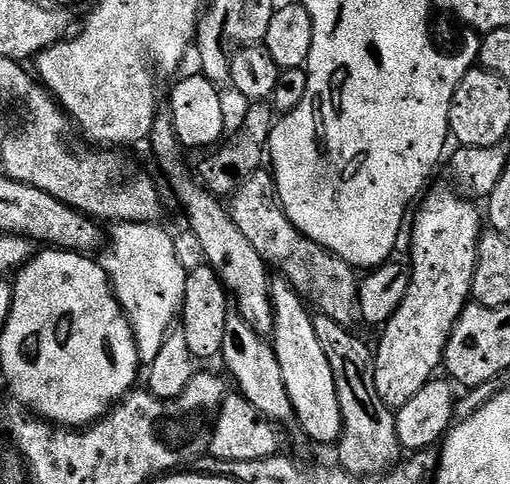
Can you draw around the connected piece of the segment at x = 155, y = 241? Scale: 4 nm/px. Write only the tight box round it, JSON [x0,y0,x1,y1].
[99,223,187,365]

